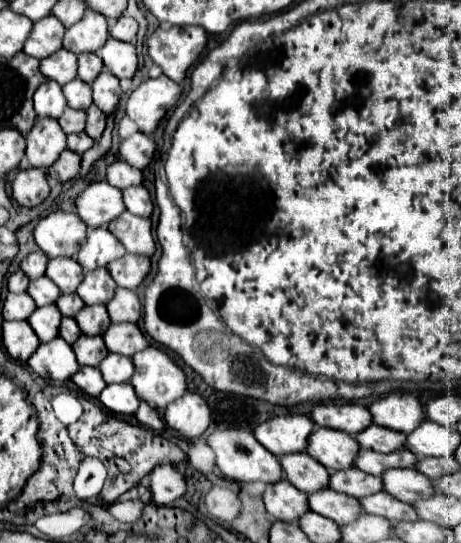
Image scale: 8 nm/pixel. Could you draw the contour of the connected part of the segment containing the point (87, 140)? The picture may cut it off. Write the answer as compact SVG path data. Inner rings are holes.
M78 132L78 134L68 134L68 150L74 150L76 154L86 152L88 148L92 148L94 140L86 134L86 132Z

